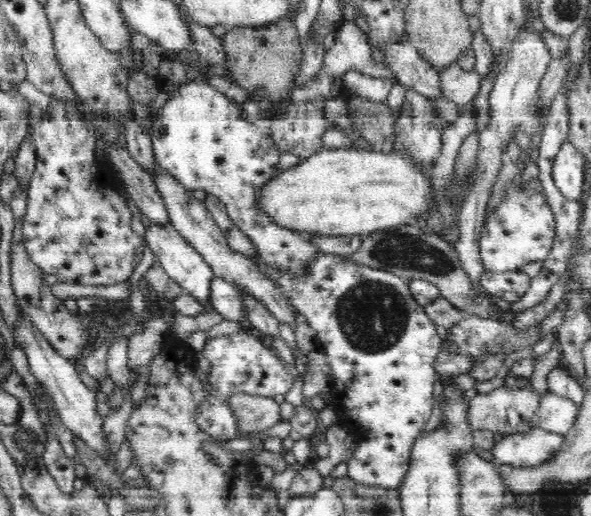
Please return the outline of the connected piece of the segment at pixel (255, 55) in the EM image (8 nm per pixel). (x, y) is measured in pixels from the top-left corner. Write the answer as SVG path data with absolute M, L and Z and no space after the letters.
M293 20L273 21L263 26L241 26L228 29L220 37L225 52L229 81L237 83L249 94L249 100L262 106L263 111L292 105L290 92L302 63L302 47Z

